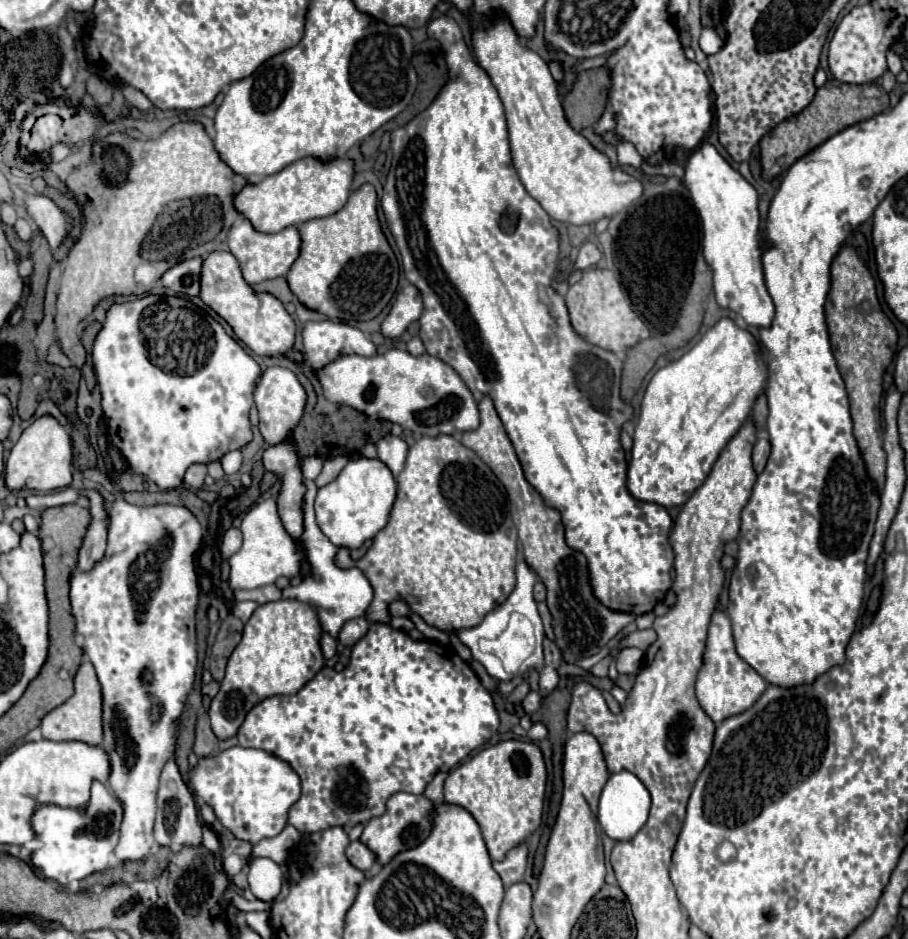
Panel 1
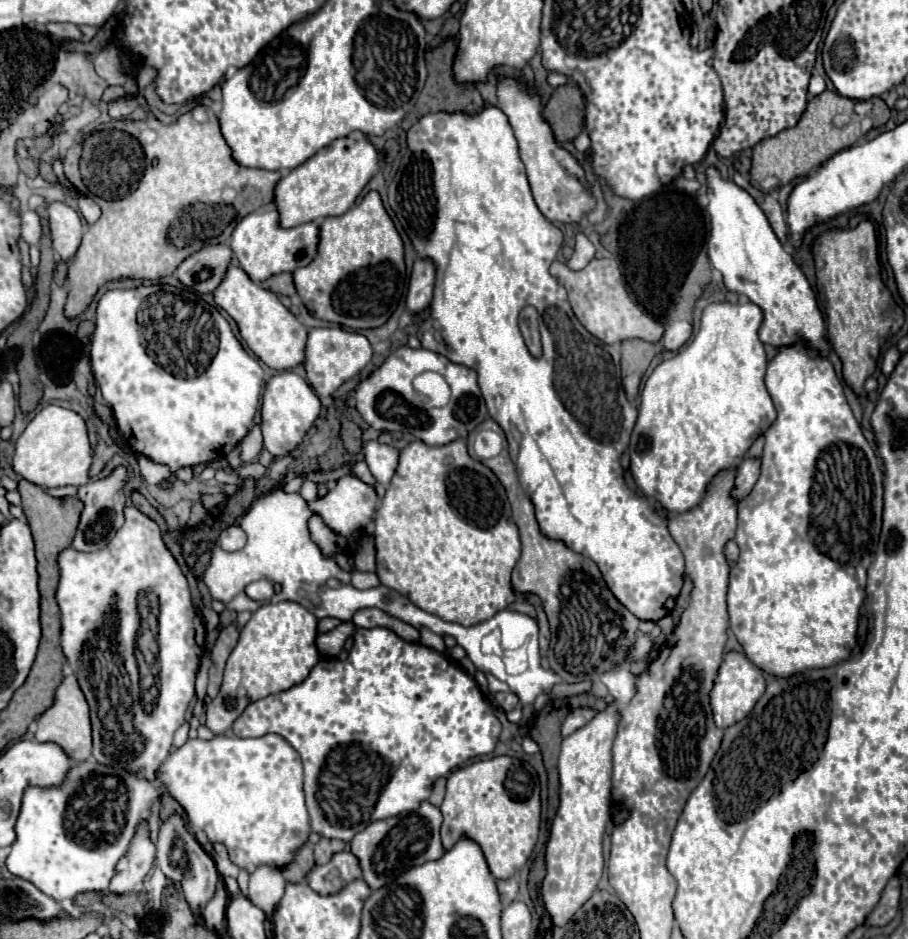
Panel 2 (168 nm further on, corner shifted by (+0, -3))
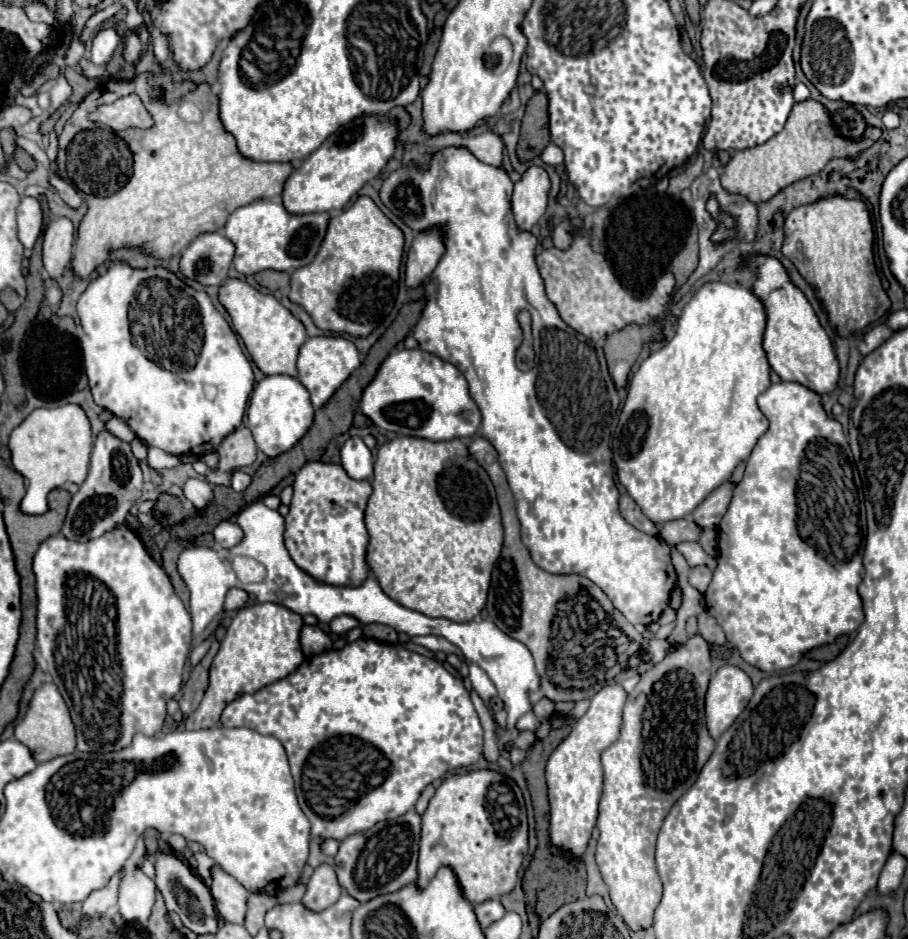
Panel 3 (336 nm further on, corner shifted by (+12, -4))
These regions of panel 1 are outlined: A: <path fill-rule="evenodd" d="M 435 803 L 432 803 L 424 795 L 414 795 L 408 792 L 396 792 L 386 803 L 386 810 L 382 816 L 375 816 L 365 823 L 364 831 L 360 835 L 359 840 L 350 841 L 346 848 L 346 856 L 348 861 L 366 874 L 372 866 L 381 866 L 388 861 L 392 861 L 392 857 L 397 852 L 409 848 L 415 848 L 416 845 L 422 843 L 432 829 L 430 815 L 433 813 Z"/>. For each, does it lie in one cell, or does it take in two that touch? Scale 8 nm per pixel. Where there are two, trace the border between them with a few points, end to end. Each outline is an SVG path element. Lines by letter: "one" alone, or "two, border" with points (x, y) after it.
A: two, border (358, 840), (375, 853), (377, 865)

